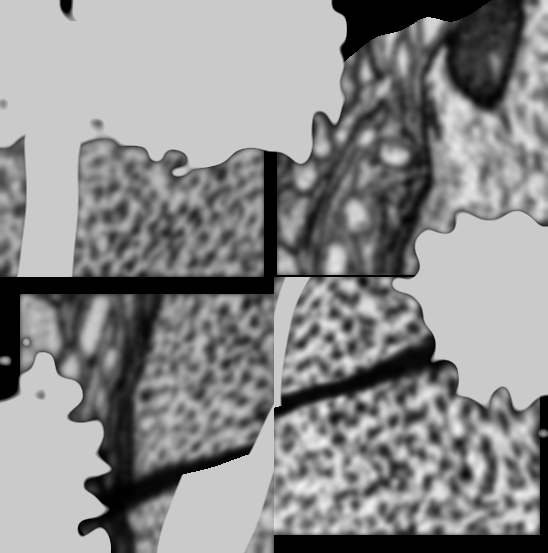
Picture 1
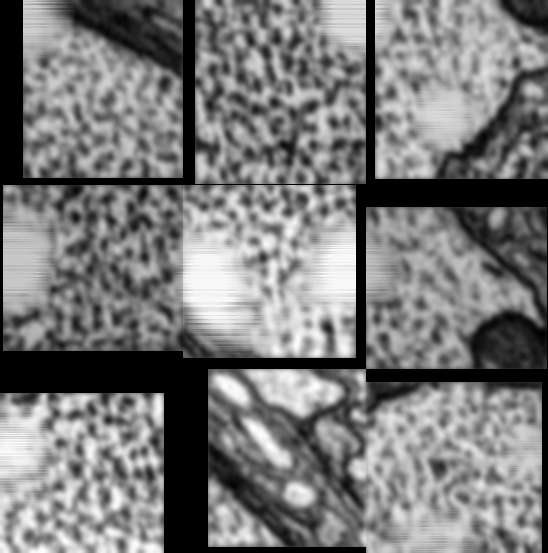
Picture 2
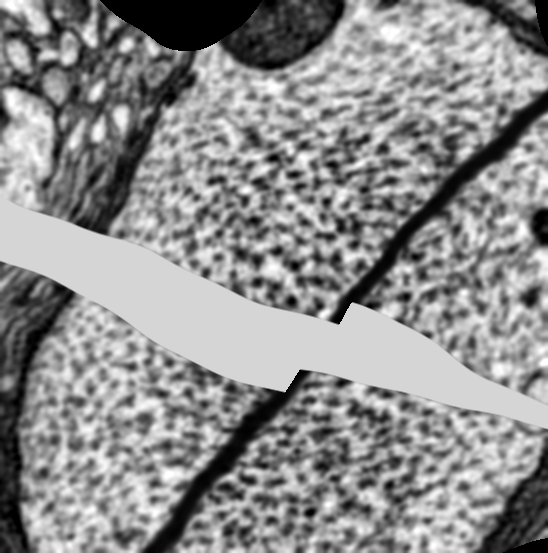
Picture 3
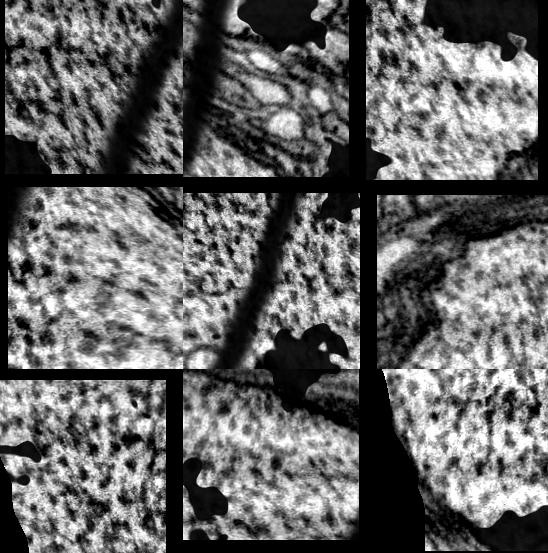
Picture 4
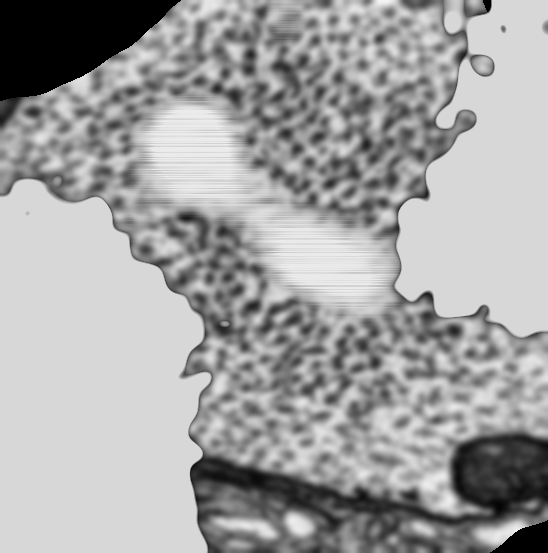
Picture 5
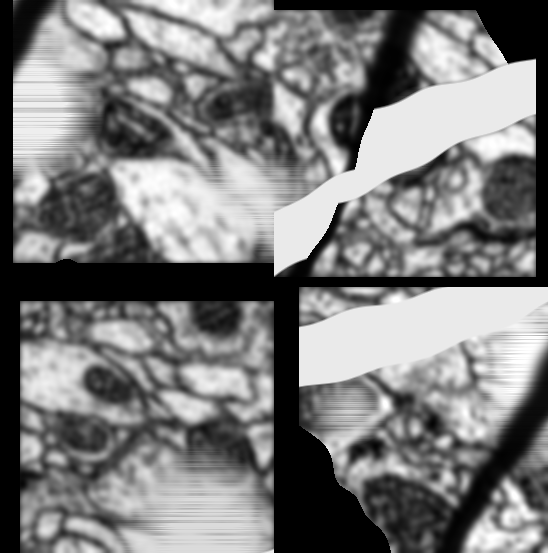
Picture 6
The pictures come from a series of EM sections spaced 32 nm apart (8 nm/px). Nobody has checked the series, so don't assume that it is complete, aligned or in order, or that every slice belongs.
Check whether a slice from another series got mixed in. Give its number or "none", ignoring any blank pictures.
6

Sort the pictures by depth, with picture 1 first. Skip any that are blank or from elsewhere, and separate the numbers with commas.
1, 2, 5, 4, 3

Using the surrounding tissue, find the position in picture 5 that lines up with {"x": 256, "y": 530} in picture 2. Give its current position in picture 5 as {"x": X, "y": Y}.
{"x": 306, "y": 472}

